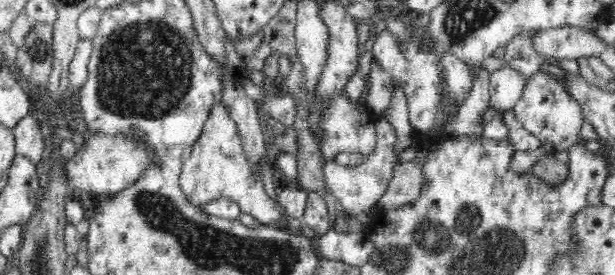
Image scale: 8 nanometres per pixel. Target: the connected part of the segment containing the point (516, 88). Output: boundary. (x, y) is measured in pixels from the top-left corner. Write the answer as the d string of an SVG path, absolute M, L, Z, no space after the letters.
M503 63L496 71L488 75L491 115L503 119L506 113L513 111L524 91L526 78L517 69Z

